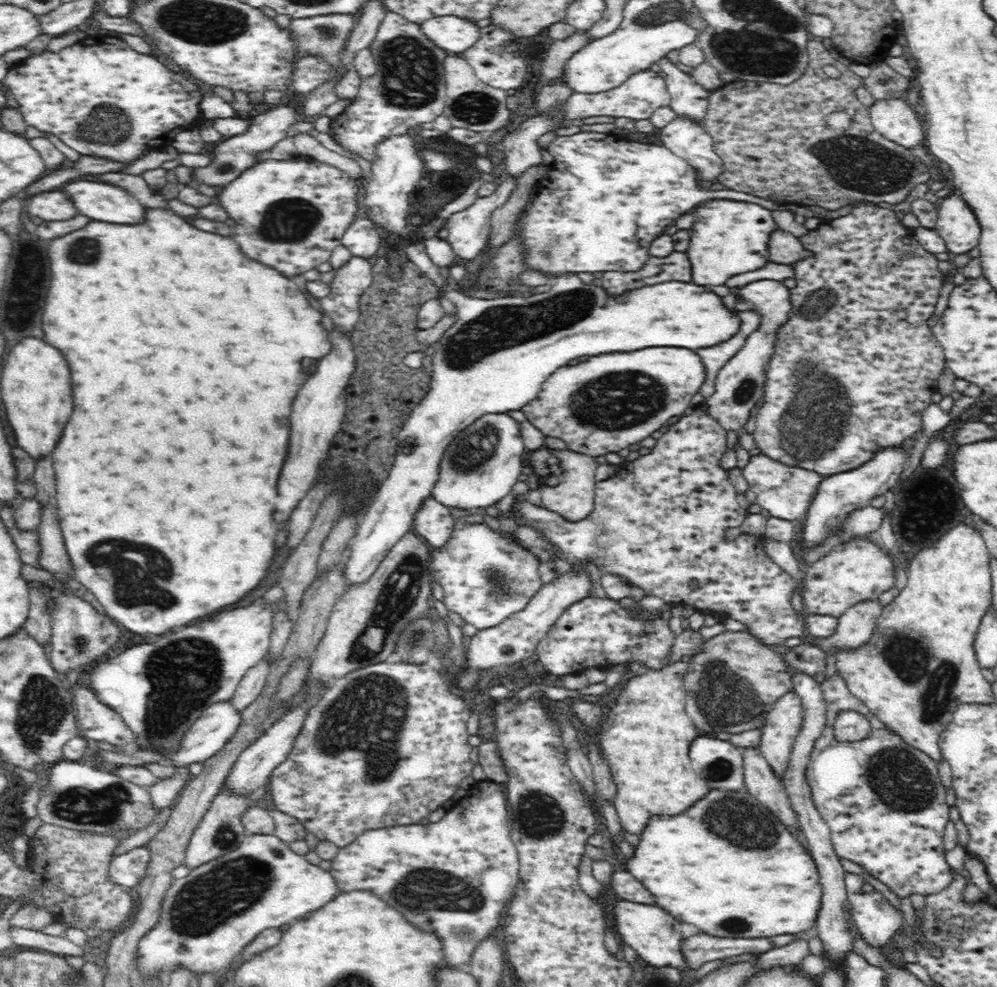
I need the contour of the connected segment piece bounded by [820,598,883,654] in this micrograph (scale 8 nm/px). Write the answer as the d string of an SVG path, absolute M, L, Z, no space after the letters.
M866 600L850 606L837 618L836 632L820 641L820 648L828 652L842 648L854 648L867 643L875 624L883 611L883 605L876 600Z

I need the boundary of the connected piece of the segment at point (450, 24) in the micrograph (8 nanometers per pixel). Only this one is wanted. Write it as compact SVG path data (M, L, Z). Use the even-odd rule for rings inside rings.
M436 16L420 24L422 33L449 54L460 54L480 38L475 22L458 16Z

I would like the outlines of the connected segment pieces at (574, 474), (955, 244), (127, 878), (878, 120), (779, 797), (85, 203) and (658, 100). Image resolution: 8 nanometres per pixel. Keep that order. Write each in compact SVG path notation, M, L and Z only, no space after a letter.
M568 448L554 450L552 454L560 461L562 474L559 477L558 485L539 486L543 507L557 512L567 522L578 522L578 520L585 519L594 508L595 484L597 483L594 480L594 474L598 463L594 457L570 451Z
M952 190L937 203L938 216L935 231L944 239L947 251L966 254L979 244L981 228L974 211L962 198L961 192Z
M146 846L133 848L115 857L109 867L109 876L114 883L136 887L146 877L151 860L151 852Z
M905 98L875 100L869 119L876 132L906 148L922 145L925 139L922 119Z
M758 748L740 750L743 758L743 779L745 789L759 804L771 811L781 824L793 832L802 831L798 817L790 808L790 800L783 788L782 778L775 776L767 760Z
M82 180L68 184L64 192L72 198L78 212L92 220L112 224L142 224L146 220L144 206L122 188Z
M642 69L632 73L621 85L604 92L583 93L573 91L564 104L565 126L579 123L583 118L591 116L613 116L614 118L631 118L646 120L662 106L669 106L671 94L668 92L666 80L651 69Z

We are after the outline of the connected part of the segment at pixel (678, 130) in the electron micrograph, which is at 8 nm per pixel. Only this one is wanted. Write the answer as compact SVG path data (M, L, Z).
M675 116L672 121L660 132L662 144L670 152L676 153L691 164L691 167L697 172L698 178L702 178L700 184L709 185L715 182L718 176L722 174L722 159L714 152L713 140L704 131L704 124L694 124L683 116Z

